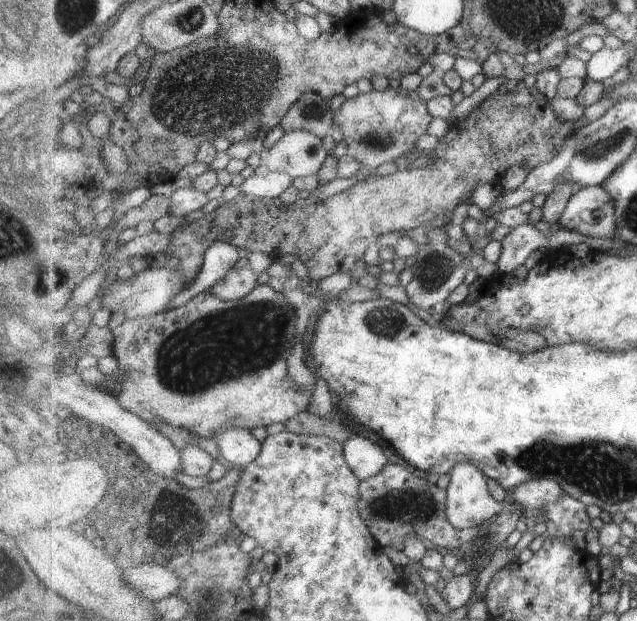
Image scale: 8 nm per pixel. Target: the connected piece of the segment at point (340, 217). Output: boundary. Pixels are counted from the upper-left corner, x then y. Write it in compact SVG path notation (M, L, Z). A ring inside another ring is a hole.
M521 82L517 83L508 83L510 87L510 92L506 93L505 95L490 95L486 100L482 101L477 108L471 111L471 115L469 115L469 121L466 120L466 123L452 123L451 130L446 134L445 137L442 137L441 145L437 147L434 151L430 151L429 155L433 155L437 161L435 161L435 165L433 167L421 167L421 169L413 169L413 157L407 159L399 159L397 161L397 165L399 167L399 171L396 172L394 175L386 175L384 177L372 177L369 180L361 181L355 186L352 186L350 189L343 191L342 193L335 195L331 198L328 198L324 202L321 201L319 203L313 203L308 207L301 207L301 205L285 205L281 201L281 199L270 199L270 198L261 198L261 197L253 197L253 196L240 196L233 200L232 202L226 202L215 211L215 213L211 213L205 217L205 219L198 220L196 222L190 223L188 222L183 229L179 229L175 235L175 243L171 245L171 249L167 249L168 253L169 250L173 251L173 267L174 269L182 268L183 270L189 273L189 277L191 279L197 279L200 275L201 271L204 270L205 264L205 255L207 251L216 244L217 242L224 240L224 242L230 242L231 244L235 244L240 246L242 250L248 251L263 251L265 254L269 254L273 258L278 258L283 256L284 254L291 254L295 255L297 258L301 259L301 261L305 264L308 270L309 279L313 282L320 282L321 280L327 279L327 277L331 277L332 275L337 275L337 273L350 273L354 276L354 278L358 281L359 285L363 285L366 287L374 288L375 285L378 283L378 277L376 275L370 275L369 271L366 271L367 267L367 249L373 245L373 243L377 243L383 235L387 235L388 233L393 233L399 230L413 230L417 229L418 227L427 227L428 229L433 225L433 221L437 219L437 217L441 217L441 215L445 215L446 213L456 213L454 212L461 203L463 203L463 199L470 196L470 200L467 200L468 205L472 203L471 193L477 189L477 187L481 187L481 185L485 185L486 183L491 184L492 186L499 183L502 179L503 174L513 166L518 166L522 168L527 174L532 171L532 168L529 165L535 165L534 169L543 163L547 163L551 161L557 154L558 151L562 148L564 144L564 139L570 134L571 130L571 123L567 122L562 123L558 120L557 115L551 110L550 105L547 102L547 99L542 96L542 98L537 99L533 97L533 93L527 89L527 85Z

